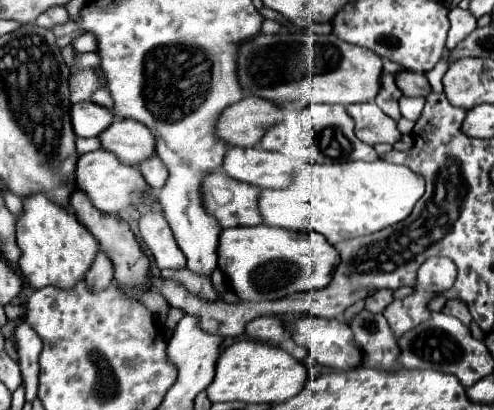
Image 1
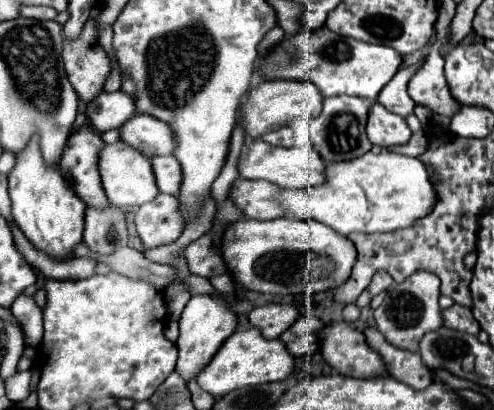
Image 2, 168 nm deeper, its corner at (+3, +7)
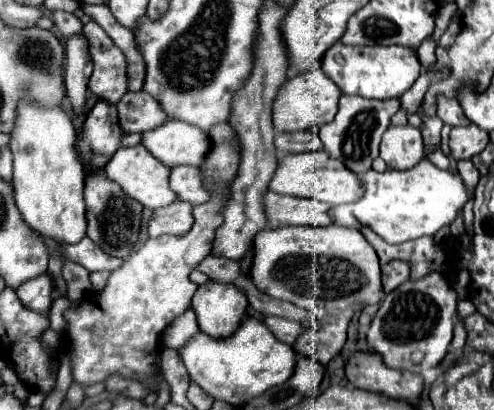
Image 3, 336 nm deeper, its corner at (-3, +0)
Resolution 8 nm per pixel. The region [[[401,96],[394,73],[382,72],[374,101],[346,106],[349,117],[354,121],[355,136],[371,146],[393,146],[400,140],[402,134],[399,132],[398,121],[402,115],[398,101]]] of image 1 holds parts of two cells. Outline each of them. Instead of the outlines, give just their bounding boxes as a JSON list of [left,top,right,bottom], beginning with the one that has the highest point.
[[374,72,402,121],[346,101,402,146]]

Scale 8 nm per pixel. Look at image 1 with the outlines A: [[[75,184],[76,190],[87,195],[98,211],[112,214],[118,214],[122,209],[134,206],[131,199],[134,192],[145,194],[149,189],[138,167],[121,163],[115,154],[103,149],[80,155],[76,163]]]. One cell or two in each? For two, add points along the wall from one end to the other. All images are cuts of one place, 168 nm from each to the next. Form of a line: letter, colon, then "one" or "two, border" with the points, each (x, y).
A: one

